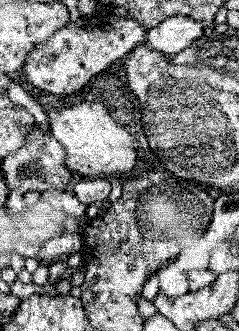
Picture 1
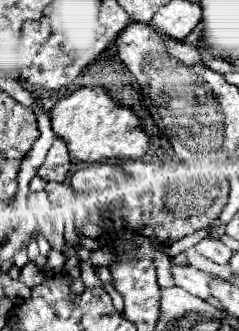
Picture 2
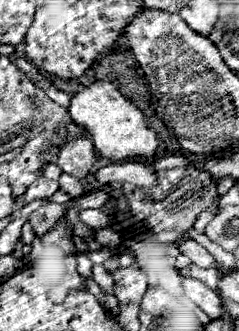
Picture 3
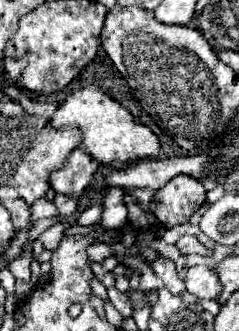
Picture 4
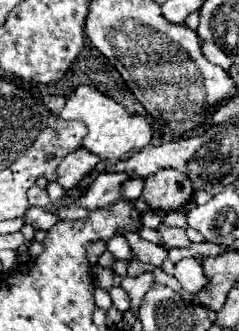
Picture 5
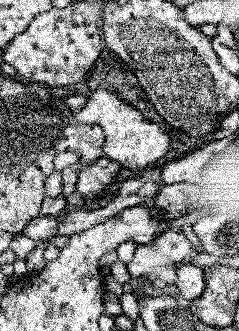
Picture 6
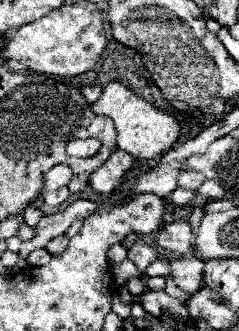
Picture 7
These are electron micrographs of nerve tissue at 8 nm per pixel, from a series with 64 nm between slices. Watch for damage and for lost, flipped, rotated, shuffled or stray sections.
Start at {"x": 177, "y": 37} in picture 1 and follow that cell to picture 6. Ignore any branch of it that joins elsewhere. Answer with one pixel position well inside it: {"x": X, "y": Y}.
{"x": 208, "y": 10}

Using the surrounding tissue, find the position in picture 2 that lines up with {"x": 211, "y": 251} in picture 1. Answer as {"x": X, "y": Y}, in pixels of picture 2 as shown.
{"x": 233, "y": 223}

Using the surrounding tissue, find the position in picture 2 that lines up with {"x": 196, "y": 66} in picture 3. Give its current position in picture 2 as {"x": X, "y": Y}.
{"x": 182, "y": 68}

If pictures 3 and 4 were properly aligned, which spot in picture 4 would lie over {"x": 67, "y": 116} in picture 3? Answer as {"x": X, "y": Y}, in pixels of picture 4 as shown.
{"x": 46, "y": 130}

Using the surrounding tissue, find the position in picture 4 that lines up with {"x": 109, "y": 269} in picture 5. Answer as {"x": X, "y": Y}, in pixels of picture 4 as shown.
{"x": 117, "y": 277}

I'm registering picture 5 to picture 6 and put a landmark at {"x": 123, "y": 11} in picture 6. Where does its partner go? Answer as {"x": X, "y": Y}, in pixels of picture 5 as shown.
{"x": 102, "y": 7}

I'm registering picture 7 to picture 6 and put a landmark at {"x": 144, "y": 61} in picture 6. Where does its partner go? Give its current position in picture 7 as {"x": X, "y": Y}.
{"x": 155, "y": 51}

